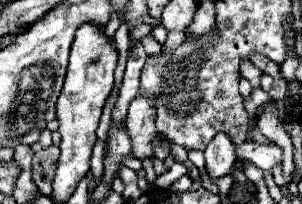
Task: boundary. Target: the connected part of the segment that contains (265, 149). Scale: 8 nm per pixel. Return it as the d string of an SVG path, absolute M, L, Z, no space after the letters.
M247 140L243 144L237 146L237 158L245 158L245 160L251 160L255 166L259 166L261 170L267 170L271 172L283 158L283 150L275 144L275 142L269 142L269 144L259 144L259 142L253 142L253 140Z

